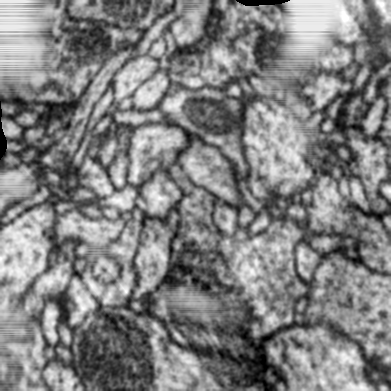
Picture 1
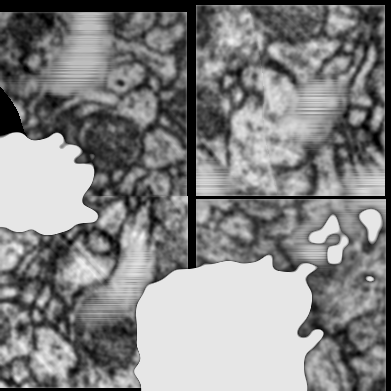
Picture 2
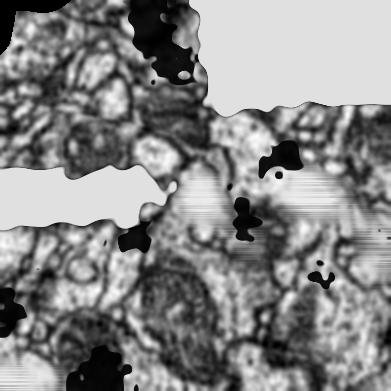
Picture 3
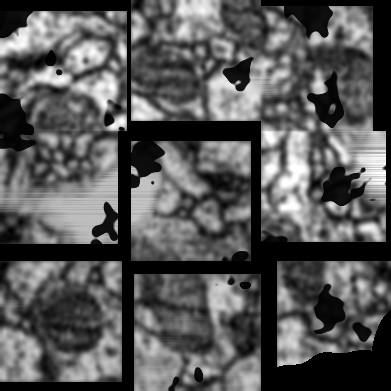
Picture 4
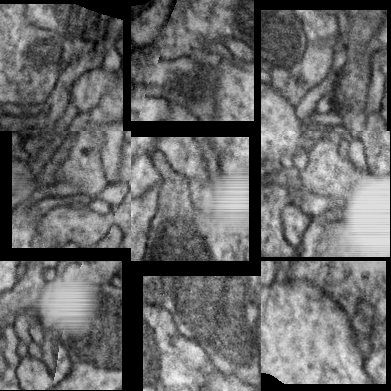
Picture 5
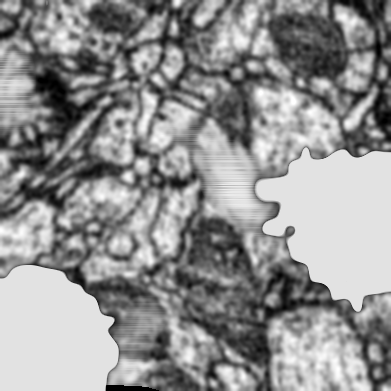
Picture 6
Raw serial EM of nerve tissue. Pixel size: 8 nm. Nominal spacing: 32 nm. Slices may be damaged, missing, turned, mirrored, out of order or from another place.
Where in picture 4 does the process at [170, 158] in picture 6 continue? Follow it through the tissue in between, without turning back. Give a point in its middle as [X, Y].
[107, 152]

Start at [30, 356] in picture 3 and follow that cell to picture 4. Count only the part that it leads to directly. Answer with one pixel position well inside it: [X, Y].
[20, 360]

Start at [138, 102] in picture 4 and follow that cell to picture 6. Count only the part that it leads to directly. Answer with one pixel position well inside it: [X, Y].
[176, 121]

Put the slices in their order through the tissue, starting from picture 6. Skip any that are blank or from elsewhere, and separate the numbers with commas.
6, 5, 1, 3, 2, 4

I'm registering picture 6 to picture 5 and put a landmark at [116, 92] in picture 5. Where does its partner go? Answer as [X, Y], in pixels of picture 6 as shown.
[173, 63]

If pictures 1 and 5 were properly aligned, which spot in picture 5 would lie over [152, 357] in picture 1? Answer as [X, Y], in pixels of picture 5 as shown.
[159, 353]

